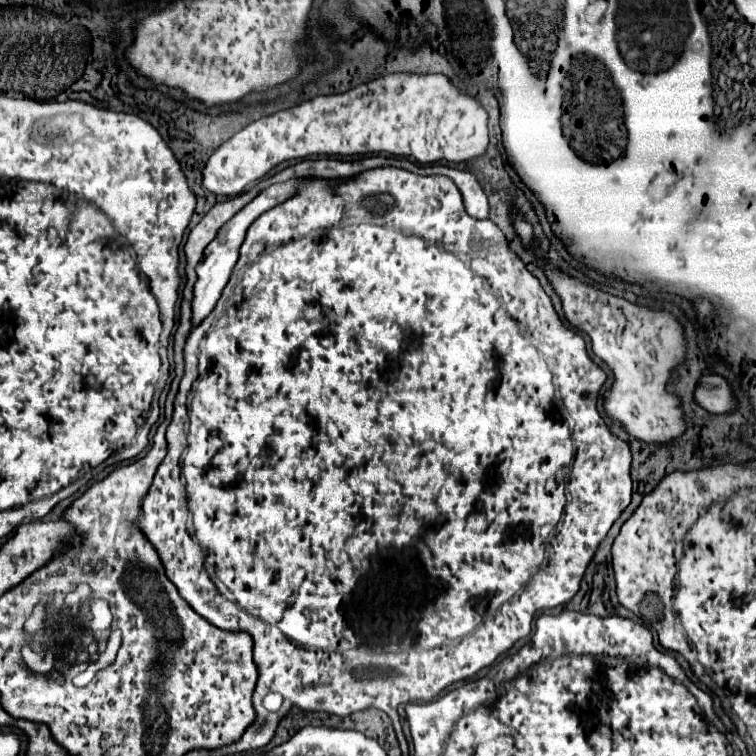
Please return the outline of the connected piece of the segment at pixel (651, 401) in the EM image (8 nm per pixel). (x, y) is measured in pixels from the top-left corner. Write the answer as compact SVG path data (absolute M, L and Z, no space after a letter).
M544 268L544 272L562 298L566 320L592 338L594 354L602 358L616 376L604 402L610 418L622 422L630 436L644 442L670 442L678 438L686 430L684 414L676 394L668 394L664 388L670 370L684 360L686 342L678 320L668 312L648 310L600 292L564 272L552 272L550 268Z

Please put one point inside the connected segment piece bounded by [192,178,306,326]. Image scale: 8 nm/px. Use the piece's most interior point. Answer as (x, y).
(221, 254)

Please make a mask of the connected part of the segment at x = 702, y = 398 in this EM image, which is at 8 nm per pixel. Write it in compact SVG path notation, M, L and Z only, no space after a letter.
M702 374L698 378L694 400L698 406L702 406L712 414L724 414L736 408L728 382L716 374Z

